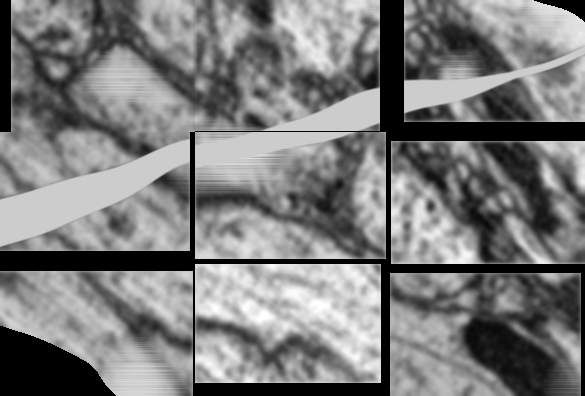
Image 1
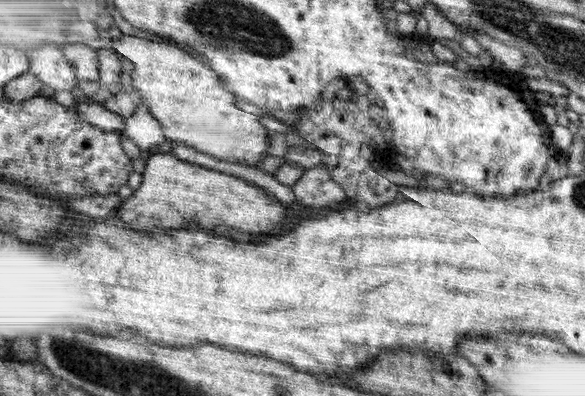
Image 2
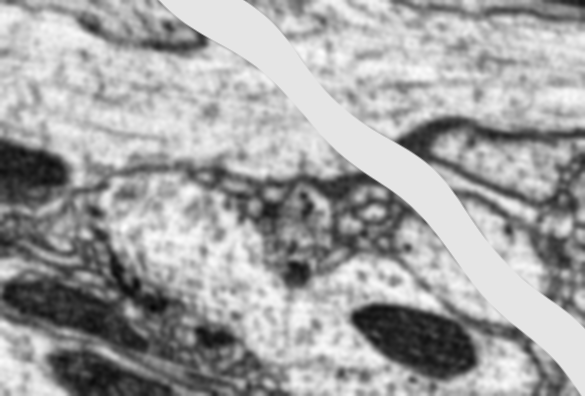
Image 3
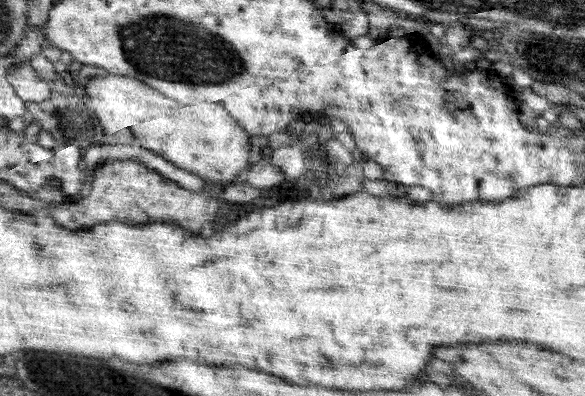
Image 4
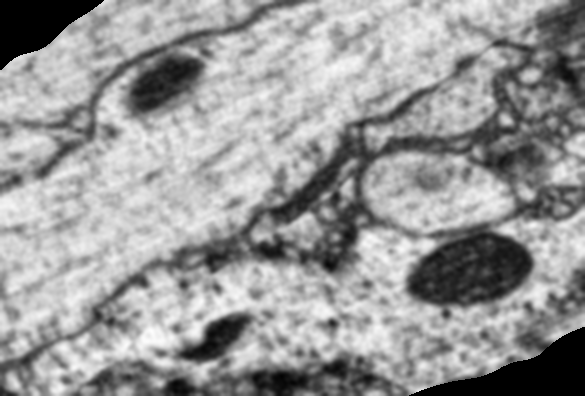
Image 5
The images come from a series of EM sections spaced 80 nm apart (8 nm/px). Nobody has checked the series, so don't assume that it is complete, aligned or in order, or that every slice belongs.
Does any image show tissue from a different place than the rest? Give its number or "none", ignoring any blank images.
none

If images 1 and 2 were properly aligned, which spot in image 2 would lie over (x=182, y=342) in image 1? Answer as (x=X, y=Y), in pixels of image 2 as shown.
(x=344, y=359)

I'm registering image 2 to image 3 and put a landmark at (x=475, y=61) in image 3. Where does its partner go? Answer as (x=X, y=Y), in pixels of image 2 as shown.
(x=217, y=300)

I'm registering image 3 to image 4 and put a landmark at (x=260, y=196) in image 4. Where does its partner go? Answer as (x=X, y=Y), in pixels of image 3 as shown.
(x=367, y=191)

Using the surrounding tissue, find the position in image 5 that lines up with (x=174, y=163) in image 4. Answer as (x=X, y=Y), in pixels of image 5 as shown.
(x=431, y=153)

